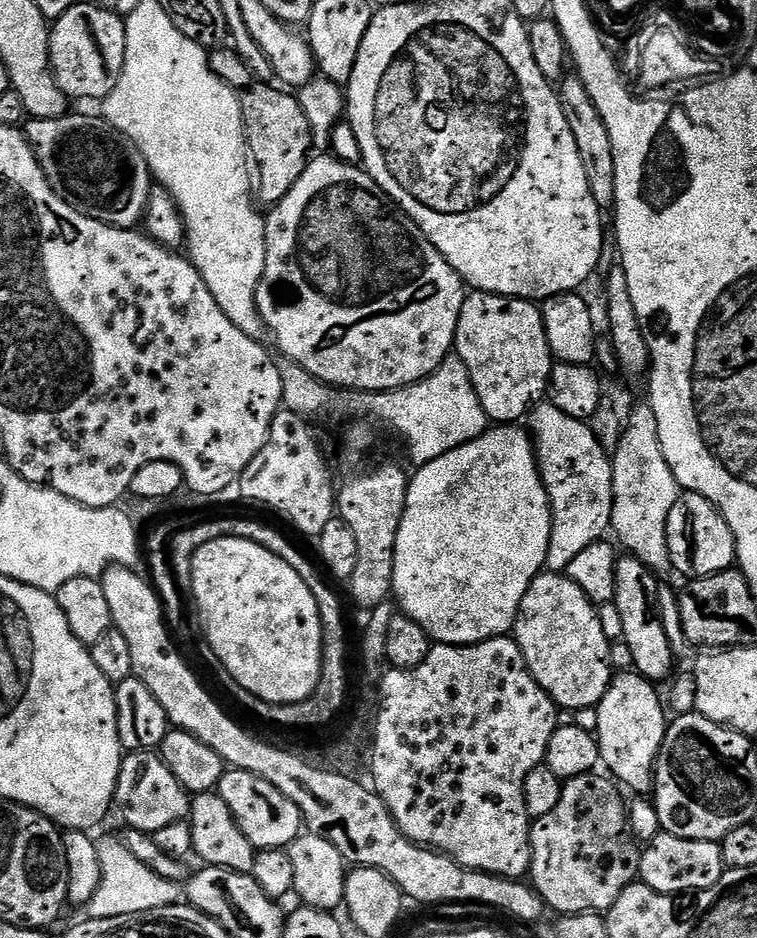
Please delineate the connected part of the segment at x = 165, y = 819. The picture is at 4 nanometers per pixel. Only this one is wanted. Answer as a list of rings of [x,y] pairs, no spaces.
[[[155,751],[128,752],[120,761],[120,773],[116,783],[115,807],[124,815],[125,825],[139,832],[149,834],[162,830],[162,826],[170,826],[170,822],[187,820],[190,811],[190,793],[184,789],[182,782],[174,778],[170,766]]]

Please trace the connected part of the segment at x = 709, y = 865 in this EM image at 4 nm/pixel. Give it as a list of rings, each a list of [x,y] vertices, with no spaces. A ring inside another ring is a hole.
[[[587,772],[563,781],[564,789],[562,798],[558,798],[558,806],[554,806],[550,814],[542,814],[542,818],[535,820],[532,825],[530,884],[551,911],[553,908],[556,914],[606,912],[612,908],[622,890],[635,883],[638,877],[654,890],[658,890],[658,894],[674,897],[684,894],[680,892],[701,892],[714,886],[714,882],[722,878],[726,869],[717,841],[678,838],[663,830],[657,832],[656,837],[650,841],[652,852],[646,853],[640,864],[639,843],[631,830],[626,800],[624,804],[621,789],[615,781],[607,775],[604,776],[598,775],[598,772]]]

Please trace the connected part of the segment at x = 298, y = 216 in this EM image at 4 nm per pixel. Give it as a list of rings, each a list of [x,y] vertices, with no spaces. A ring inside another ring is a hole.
[[[331,154],[313,155],[302,170],[298,182],[290,186],[286,198],[271,205],[264,221],[266,230],[266,266],[256,291],[256,305],[264,319],[265,329],[276,339],[279,351],[289,356],[298,366],[302,366],[316,380],[333,385],[339,389],[351,388],[358,392],[385,392],[402,386],[410,386],[426,378],[453,351],[458,330],[458,318],[462,314],[466,285],[459,274],[446,262],[446,258],[422,234],[422,230],[412,219],[398,208],[363,167],[347,164]]]

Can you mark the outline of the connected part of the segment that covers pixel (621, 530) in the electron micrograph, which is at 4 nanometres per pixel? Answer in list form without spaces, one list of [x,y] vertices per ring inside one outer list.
[[[637,403],[632,409],[622,442],[611,453],[614,474],[614,506],[611,531],[620,539],[619,547],[625,553],[636,556],[646,567],[657,574],[673,571],[666,522],[670,509],[678,502],[682,491],[662,454],[662,442],[658,438],[658,418],[654,418],[651,403]]]

